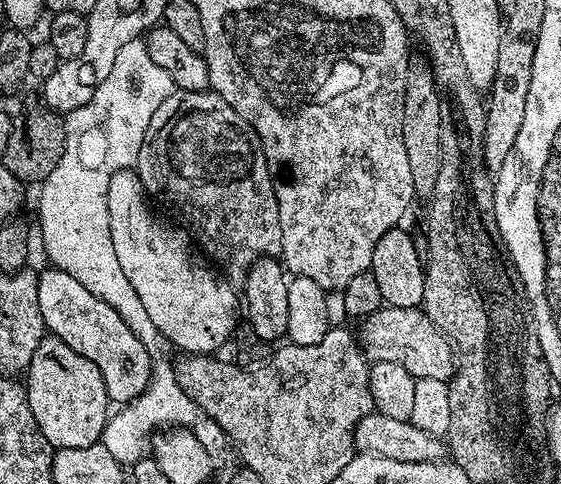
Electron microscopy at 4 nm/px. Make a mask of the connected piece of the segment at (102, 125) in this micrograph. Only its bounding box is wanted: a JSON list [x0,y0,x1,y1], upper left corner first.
[39,39,201,466]

